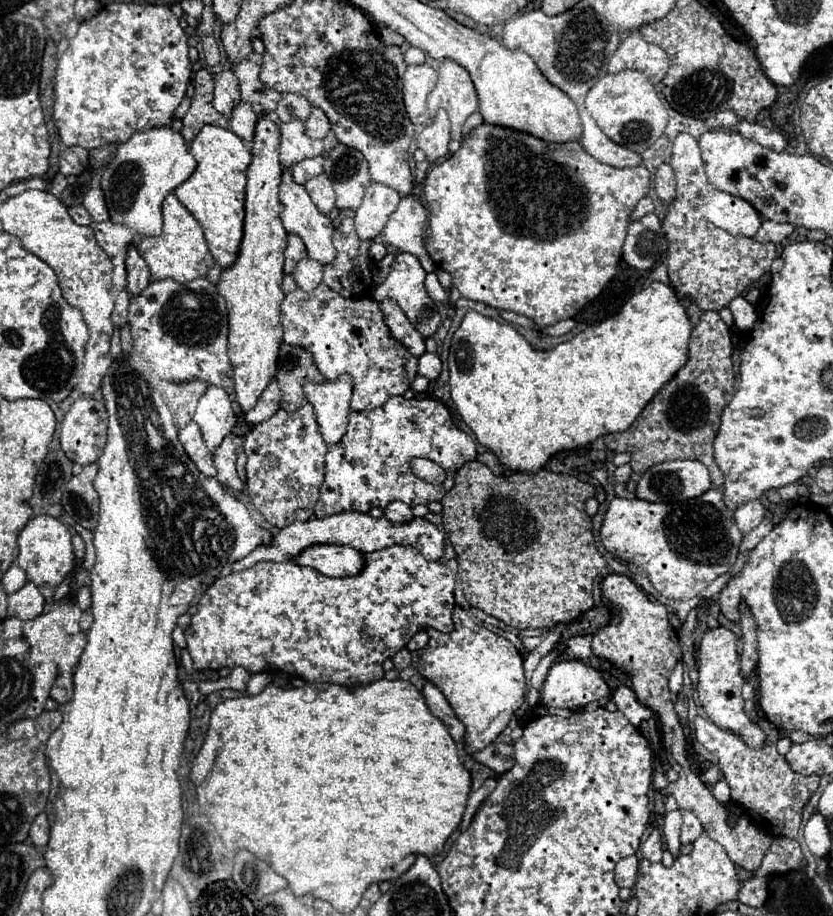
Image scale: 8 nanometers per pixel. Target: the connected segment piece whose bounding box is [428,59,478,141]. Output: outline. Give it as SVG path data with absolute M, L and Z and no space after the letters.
M446 59L438 69L438 83L428 97L428 109L432 117L440 107L450 117L452 139L460 141L464 121L478 111L478 97L468 71L452 59Z

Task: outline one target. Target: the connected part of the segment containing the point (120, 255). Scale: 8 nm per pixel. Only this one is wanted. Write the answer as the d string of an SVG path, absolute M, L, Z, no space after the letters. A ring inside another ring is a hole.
M112 221L96 223L94 233L98 245L108 253L112 261L112 295L114 295L115 305L118 295L127 285L125 259L128 245L132 241L132 233L124 225L114 225Z

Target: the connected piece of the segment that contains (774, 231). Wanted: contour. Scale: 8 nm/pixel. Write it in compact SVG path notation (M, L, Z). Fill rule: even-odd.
M764 221L762 227L758 229L758 233L754 235L754 241L758 241L758 243L782 243L792 231L794 231L792 225Z

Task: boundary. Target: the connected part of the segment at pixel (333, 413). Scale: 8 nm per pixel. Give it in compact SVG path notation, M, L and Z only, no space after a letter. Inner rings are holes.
M342 375L336 381L306 383L304 395L314 407L314 415L320 433L328 445L338 443L348 425L350 399L352 399L352 377Z

